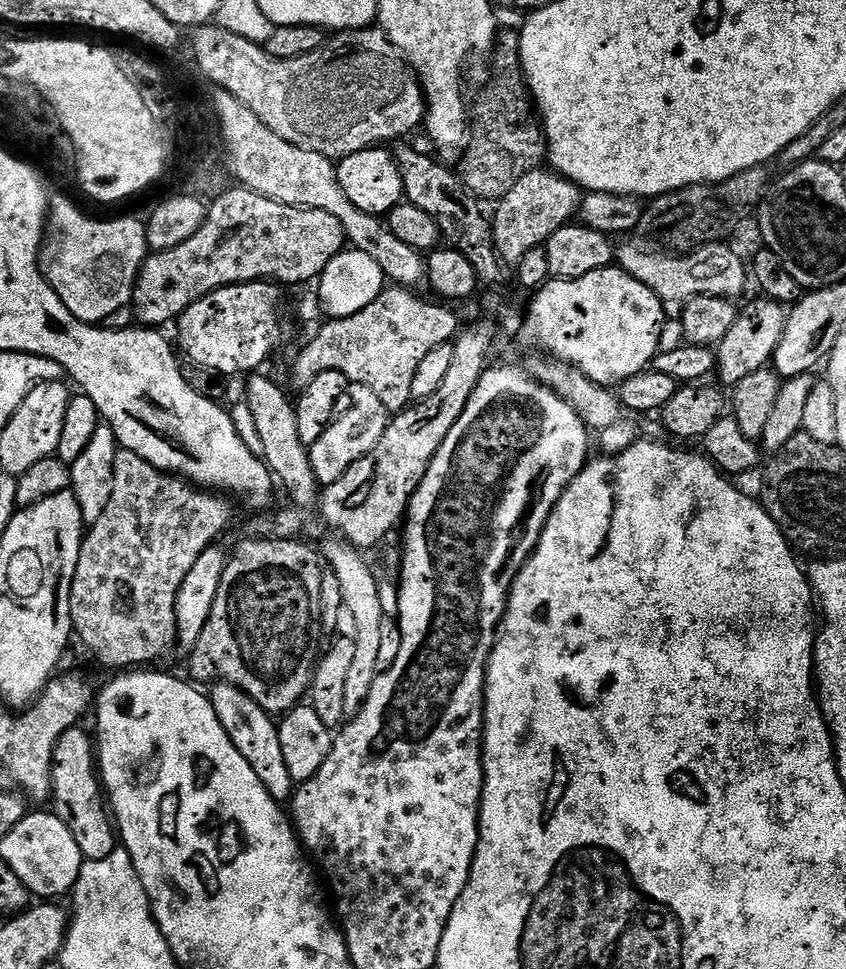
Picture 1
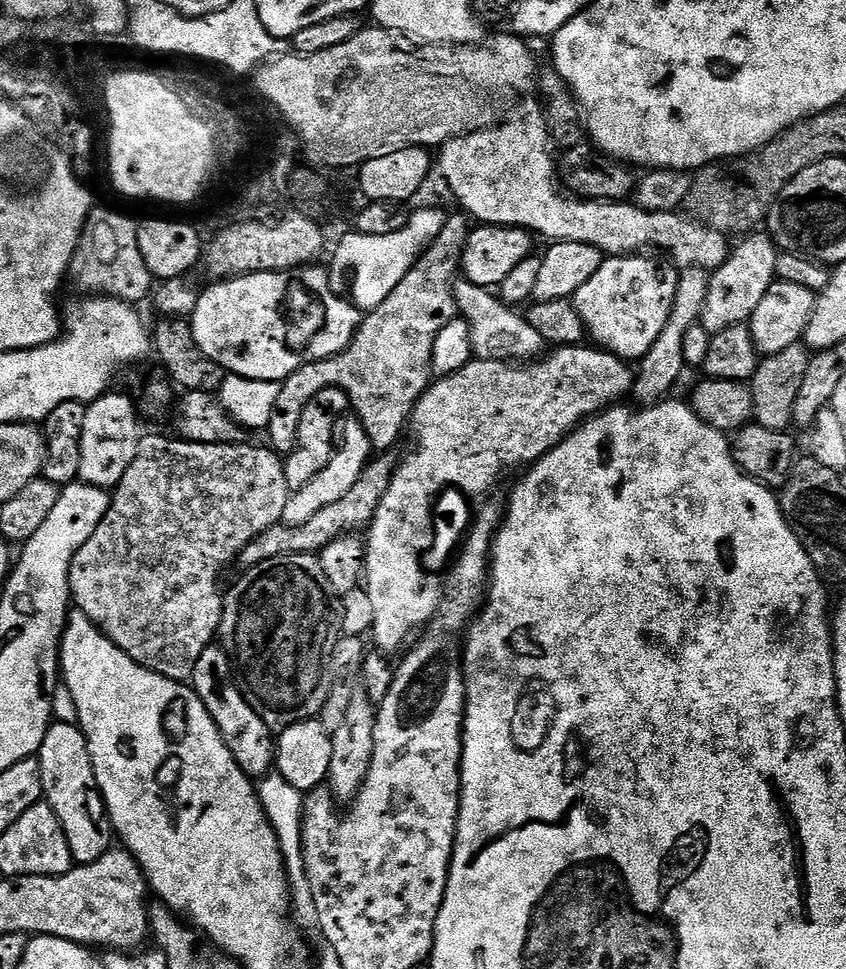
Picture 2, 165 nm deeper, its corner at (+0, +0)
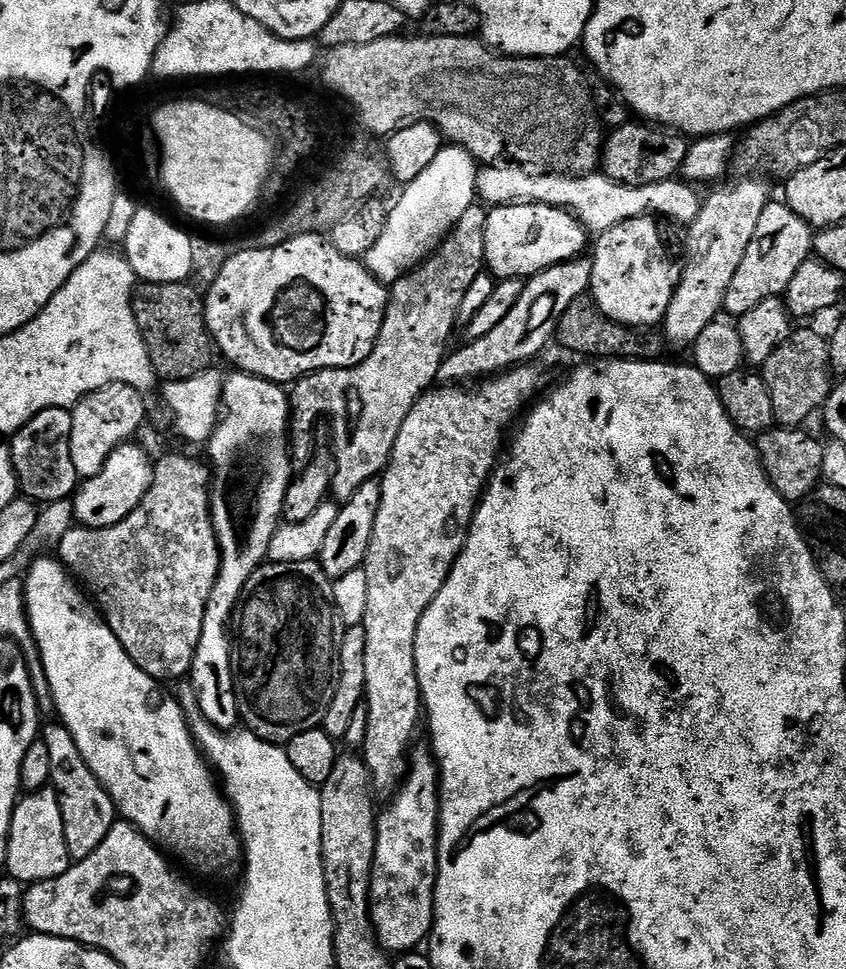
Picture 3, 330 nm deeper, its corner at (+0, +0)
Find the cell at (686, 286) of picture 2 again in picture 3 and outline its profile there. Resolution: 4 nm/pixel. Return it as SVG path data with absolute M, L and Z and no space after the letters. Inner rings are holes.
M744 178L733 188L724 188L712 197L705 199L700 206L698 218L687 225L688 249L682 256L680 281L674 290L674 298L664 315L662 334L672 347L689 349L706 326L717 321L721 315L726 298L726 290L730 290L730 282L734 282L734 273L742 263L746 254L746 246L754 238L754 229L758 227L758 218L762 218L762 210L770 203L768 188L760 178Z

